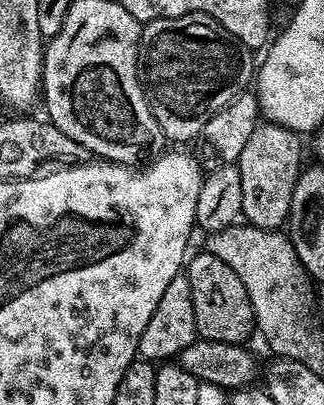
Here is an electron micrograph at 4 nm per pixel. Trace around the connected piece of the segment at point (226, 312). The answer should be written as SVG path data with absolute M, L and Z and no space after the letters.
M201 251L189 258L184 269L188 287L192 287L192 311L196 315L196 331L204 341L219 341L240 345L255 336L253 304L249 301L248 291L240 276L232 271L228 263L216 255Z

